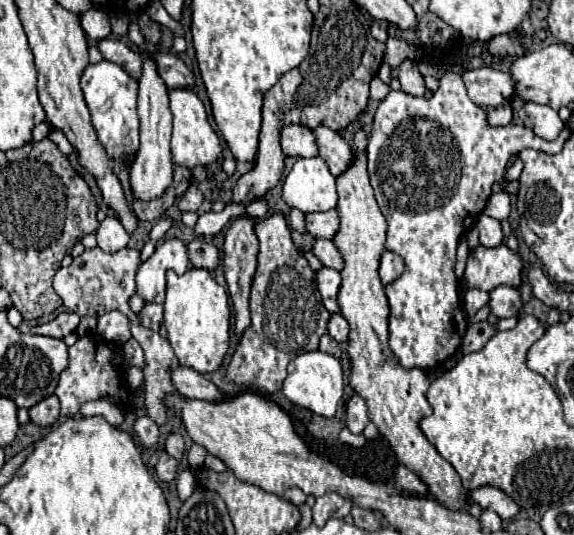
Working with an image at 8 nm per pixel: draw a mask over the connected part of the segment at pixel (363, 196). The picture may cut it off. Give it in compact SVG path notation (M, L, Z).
M363 131L355 133L353 139L355 147L357 147L357 155L353 165L337 179L337 193L339 193L339 203L337 203L337 211L341 215L341 227L337 231L337 235L333 237L333 243L337 245L337 249L343 253L345 259L345 267L341 271L343 283L339 289L339 311L341 315L347 319L351 333L349 333L349 357L351 357L351 377L349 383L355 389L355 393L359 397L365 399L367 407L369 407L369 419L371 423L377 425L379 433L389 441L391 449L395 451L397 459L411 469L413 473L417 473L427 485L429 485L429 495L435 497L439 503L443 503L447 509L457 511L463 509L463 485L461 479L457 475L457 471L437 453L437 449L427 441L427 437L423 435L419 423L423 417L431 415L431 407L425 399L425 393L431 385L431 381L427 379L425 371L413 367L413 369L405 369L399 359L395 359L393 351L389 349L389 303L387 303L387 295L385 295L385 285L379 279L379 259L385 251L385 233L387 233L387 223L385 217L375 201L373 189L369 185L369 177L367 177L367 157L365 157L365 149L367 149L367 137Z

